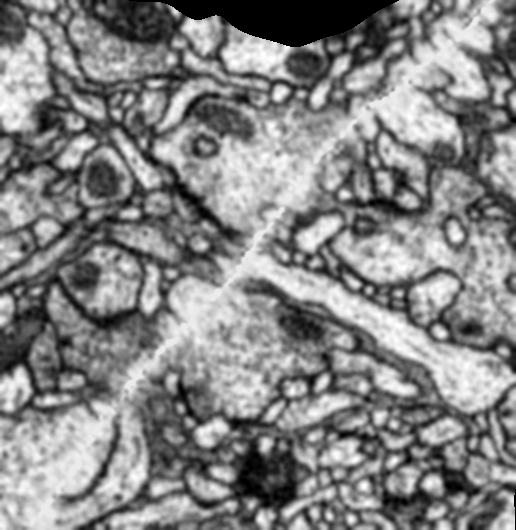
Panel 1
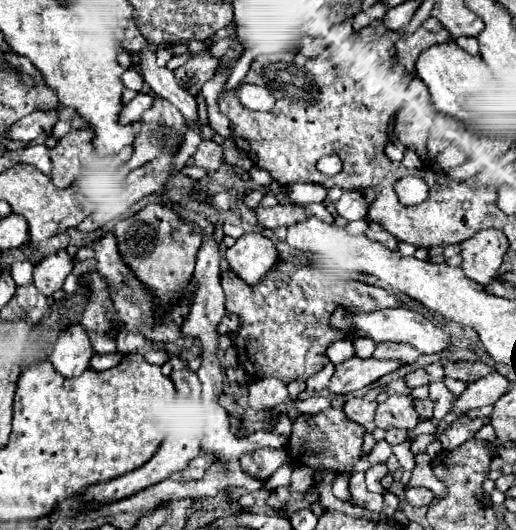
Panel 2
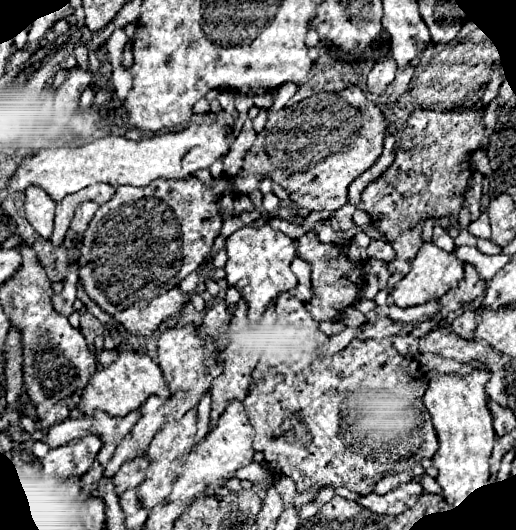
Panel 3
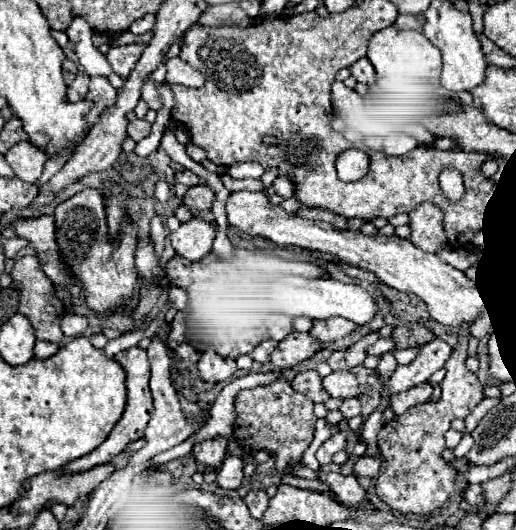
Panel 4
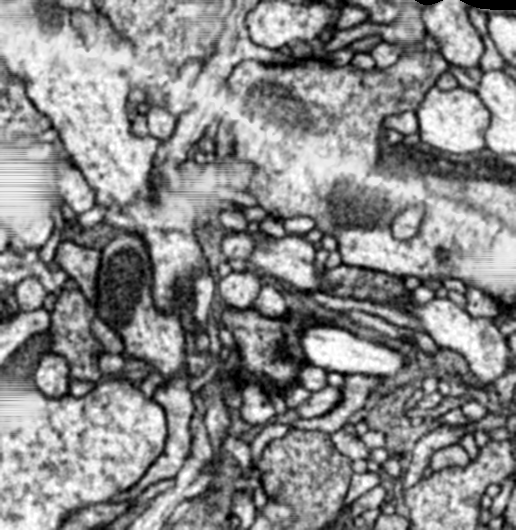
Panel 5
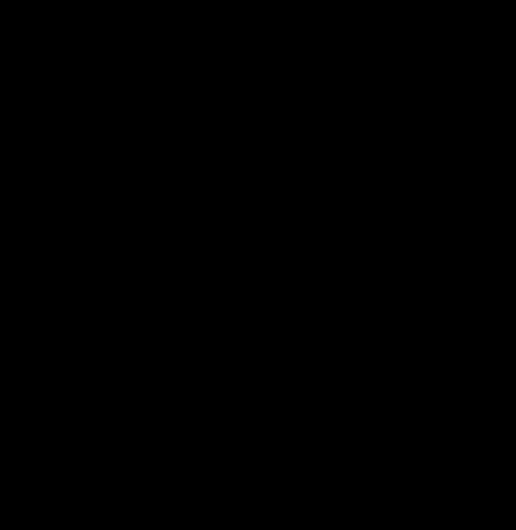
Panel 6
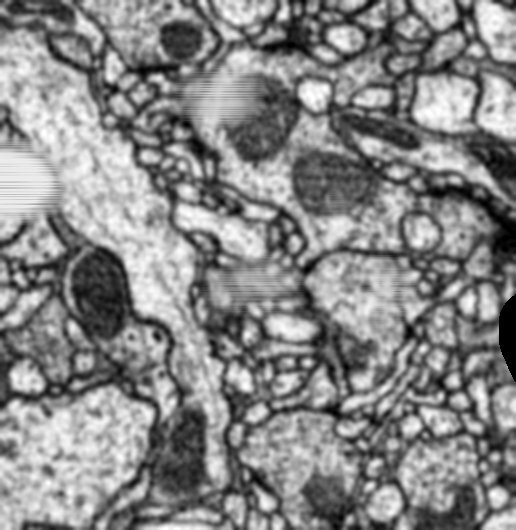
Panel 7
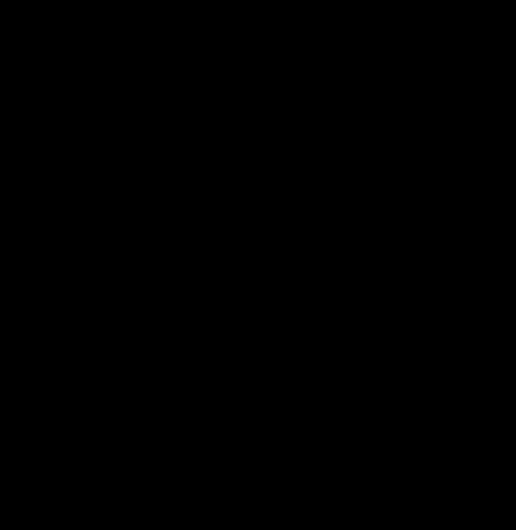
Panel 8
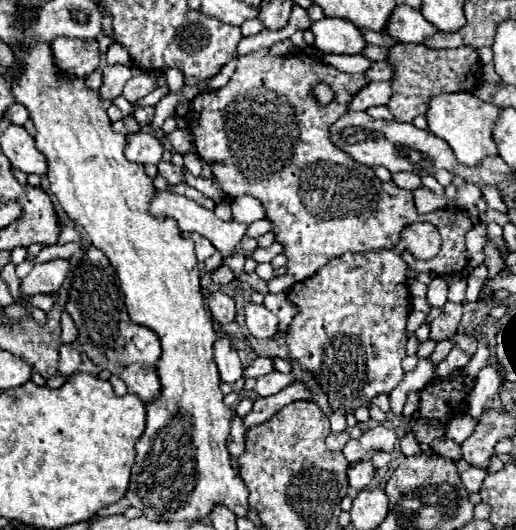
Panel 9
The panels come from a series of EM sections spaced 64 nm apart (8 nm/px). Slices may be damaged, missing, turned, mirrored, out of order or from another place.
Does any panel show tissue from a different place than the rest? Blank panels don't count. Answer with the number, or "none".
3

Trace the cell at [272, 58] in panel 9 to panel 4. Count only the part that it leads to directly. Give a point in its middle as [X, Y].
[275, 78]

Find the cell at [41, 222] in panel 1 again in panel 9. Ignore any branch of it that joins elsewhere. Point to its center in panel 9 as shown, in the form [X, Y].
[17, 145]

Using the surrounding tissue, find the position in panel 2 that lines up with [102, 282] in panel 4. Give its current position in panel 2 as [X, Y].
[159, 299]

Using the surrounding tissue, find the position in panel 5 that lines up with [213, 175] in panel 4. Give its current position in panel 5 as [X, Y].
[265, 223]

